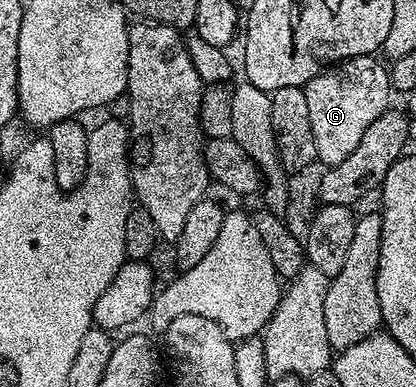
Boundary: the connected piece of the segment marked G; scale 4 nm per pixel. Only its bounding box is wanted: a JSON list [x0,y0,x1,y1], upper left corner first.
[303,55,391,168]

